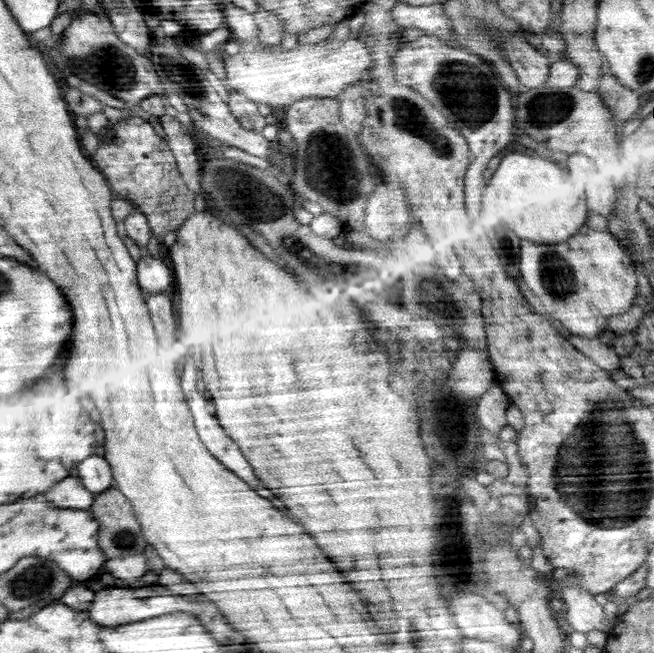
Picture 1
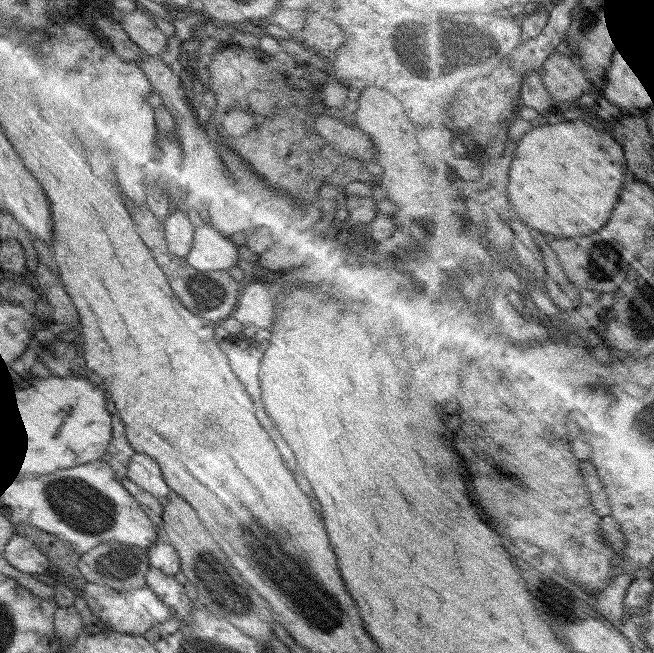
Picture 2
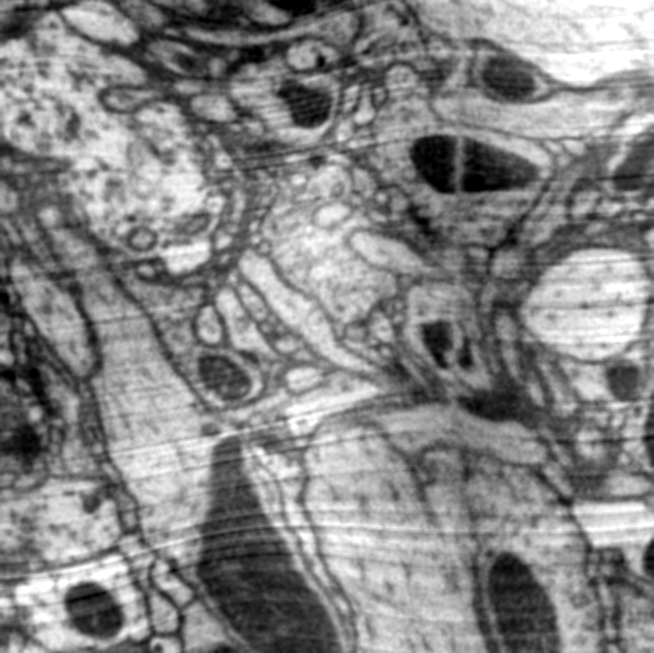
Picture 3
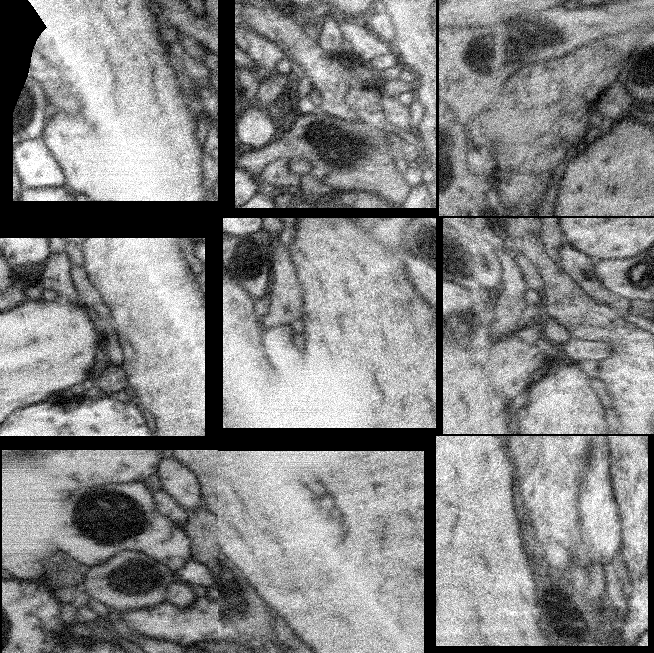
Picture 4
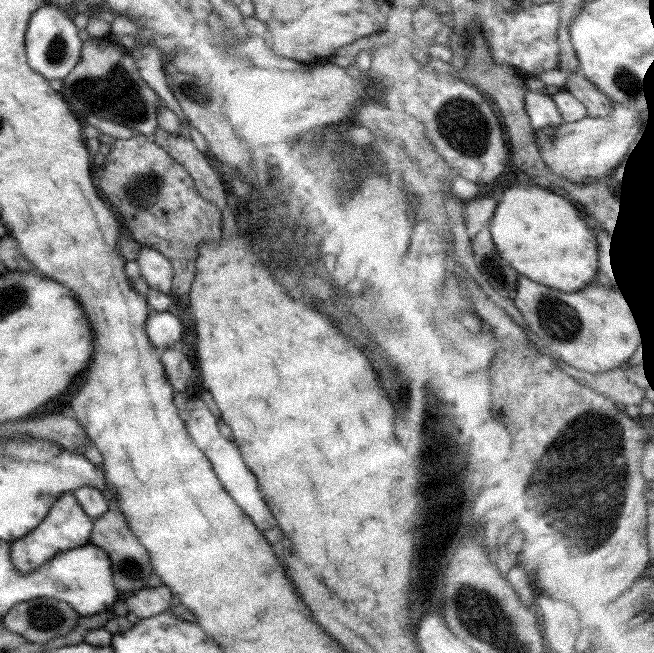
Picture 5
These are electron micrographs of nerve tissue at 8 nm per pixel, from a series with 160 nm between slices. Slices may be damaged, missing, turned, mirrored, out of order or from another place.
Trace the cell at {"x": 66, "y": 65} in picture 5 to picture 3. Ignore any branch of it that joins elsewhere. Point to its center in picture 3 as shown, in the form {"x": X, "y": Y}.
{"x": 100, "y": 21}

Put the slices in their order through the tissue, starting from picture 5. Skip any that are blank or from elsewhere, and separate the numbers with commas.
5, 1, 4, 2, 3

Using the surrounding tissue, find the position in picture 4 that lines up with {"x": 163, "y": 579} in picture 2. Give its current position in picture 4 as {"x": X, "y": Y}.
{"x": 184, "y": 596}

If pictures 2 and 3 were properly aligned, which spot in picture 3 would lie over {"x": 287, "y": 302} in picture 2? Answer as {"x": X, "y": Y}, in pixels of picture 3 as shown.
{"x": 309, "y": 396}

